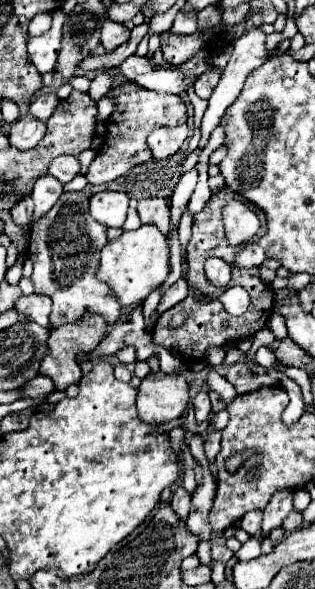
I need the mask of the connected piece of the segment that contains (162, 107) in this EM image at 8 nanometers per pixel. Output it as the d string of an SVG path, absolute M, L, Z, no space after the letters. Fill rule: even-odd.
M124 81L118 87L112 87L108 97L114 101L114 111L108 117L108 125L104 131L104 145L98 151L96 159L88 167L86 179L88 183L108 183L116 177L124 177L132 167L148 161L152 151L146 145L146 137L158 127L176 127L186 123L186 105L178 95L156 93L144 87L138 87L132 81Z

